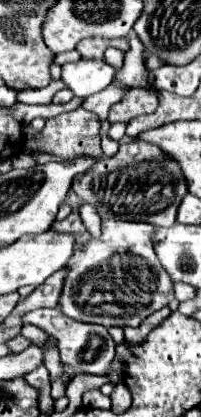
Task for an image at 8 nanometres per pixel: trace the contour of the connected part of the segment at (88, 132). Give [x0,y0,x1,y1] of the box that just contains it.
[27,111,103,161]

